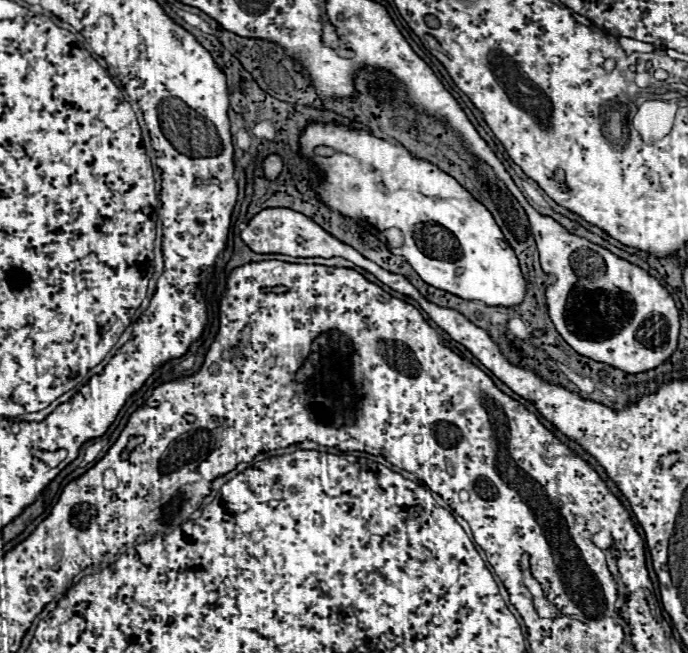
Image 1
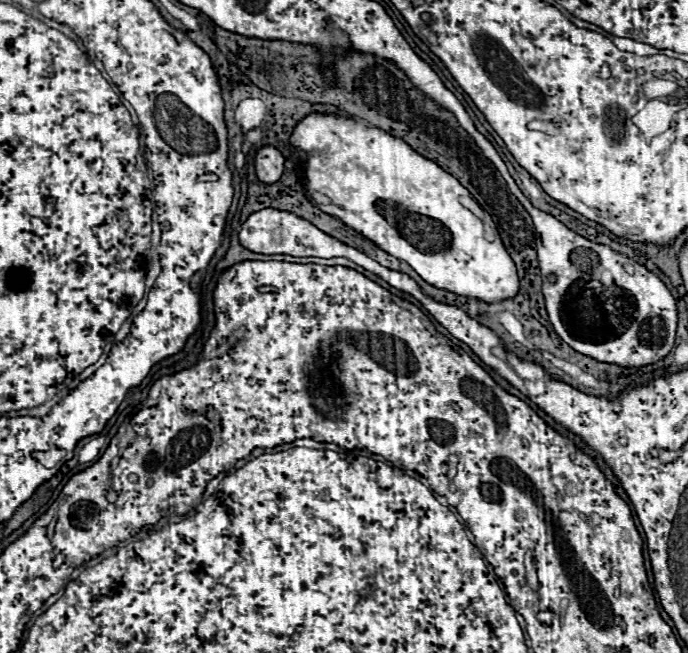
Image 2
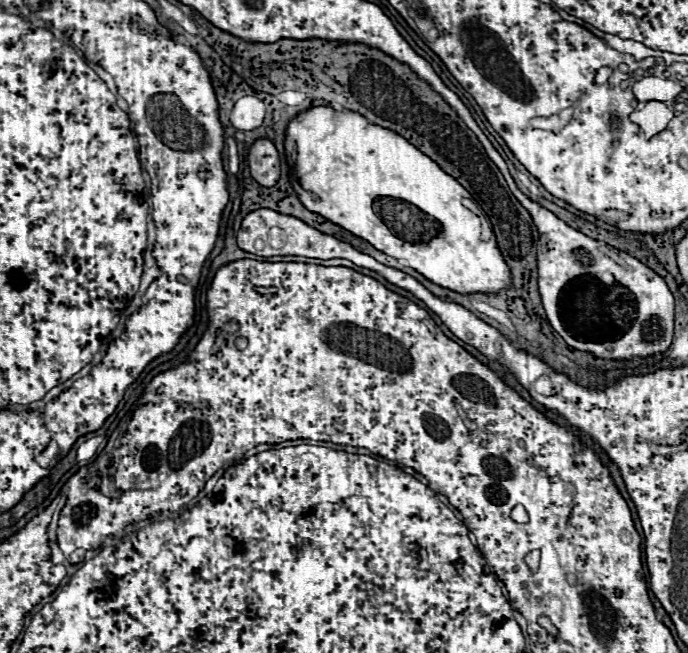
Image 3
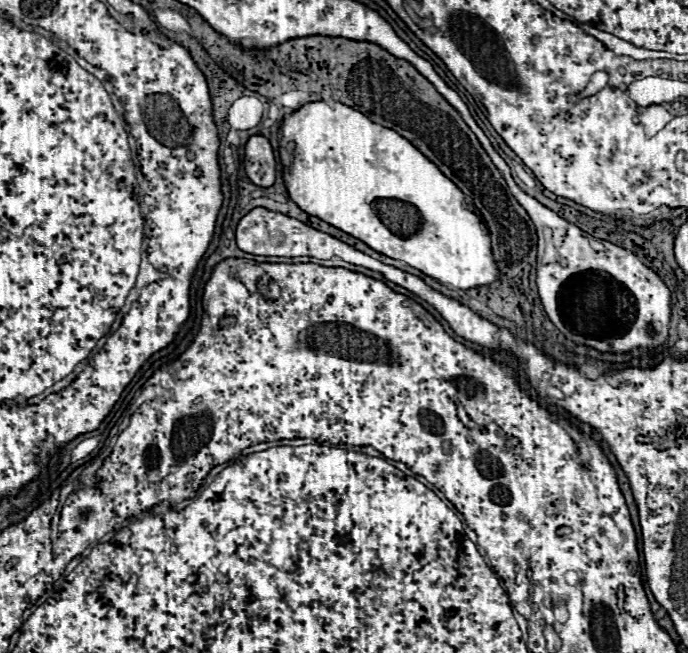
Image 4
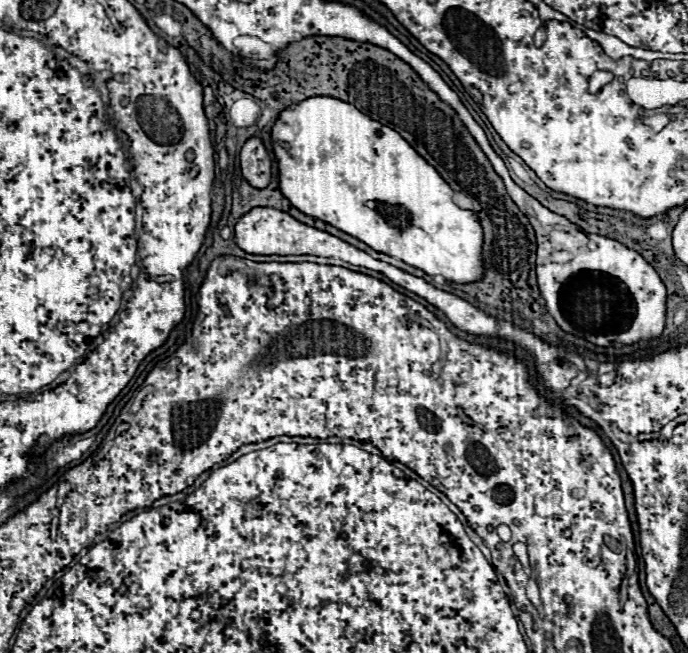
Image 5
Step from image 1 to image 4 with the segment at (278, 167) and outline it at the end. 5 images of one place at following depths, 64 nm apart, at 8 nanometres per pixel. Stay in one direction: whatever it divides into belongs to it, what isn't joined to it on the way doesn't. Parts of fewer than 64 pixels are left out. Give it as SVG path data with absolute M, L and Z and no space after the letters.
M252 136L244 148L244 170L256 186L272 186L276 178L276 160L268 138Z

